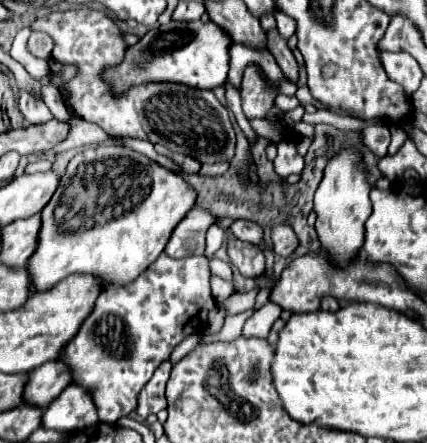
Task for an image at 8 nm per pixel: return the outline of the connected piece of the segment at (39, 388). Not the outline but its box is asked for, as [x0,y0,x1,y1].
[23,360,71,408]

